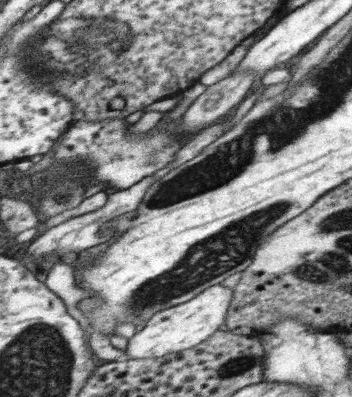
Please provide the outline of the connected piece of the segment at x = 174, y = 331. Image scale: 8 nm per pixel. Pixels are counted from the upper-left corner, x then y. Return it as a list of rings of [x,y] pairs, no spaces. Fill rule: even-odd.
[[[222,284],[211,285],[196,297],[180,305],[174,305],[154,313],[146,322],[146,326],[128,340],[125,349],[128,360],[156,360],[197,347],[204,343],[213,333],[218,332],[220,325],[226,321],[234,290]]]

